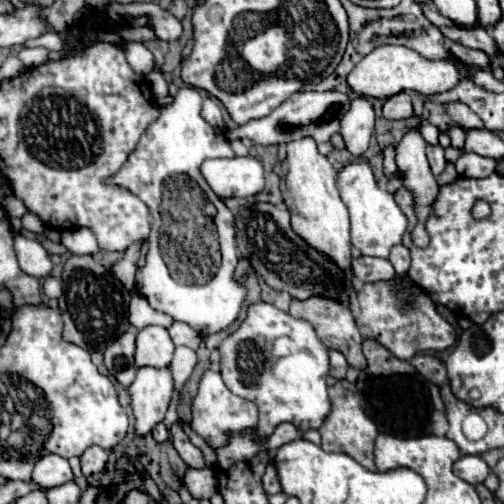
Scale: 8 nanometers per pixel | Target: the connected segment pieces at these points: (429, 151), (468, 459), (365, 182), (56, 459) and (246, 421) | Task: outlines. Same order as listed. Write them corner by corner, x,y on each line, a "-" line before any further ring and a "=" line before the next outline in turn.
428,146
428,148
426,148
426,156
428,156
428,162
430,162
432,174
434,174
434,176
440,176
440,174
444,172
444,166
446,166
444,150
442,150
440,146
=
462,456
454,464
454,472
458,478
476,486
476,484
482,484
486,480
486,476
490,474
490,468
480,456
=
366,162
350,164
342,168
338,174
338,186
340,186
342,202
348,206
348,212
350,212
352,246
356,246
362,254
388,258
390,248
400,244
406,232
406,216
396,206
392,194
388,194
376,184
372,168
=
46,454
36,462
32,480
36,484
40,484
42,488
54,488
54,486
74,480
74,474
72,474
66,458
58,456
58,454
=
204,372
202,376
202,382
200,382
200,388
198,388
198,394
192,402
192,430
196,434
200,434
208,444
210,448
220,448
220,444
226,444
228,442
228,434
232,432
242,432
246,428
252,428
258,424
258,412
256,412
256,406
236,394
232,394
218,372

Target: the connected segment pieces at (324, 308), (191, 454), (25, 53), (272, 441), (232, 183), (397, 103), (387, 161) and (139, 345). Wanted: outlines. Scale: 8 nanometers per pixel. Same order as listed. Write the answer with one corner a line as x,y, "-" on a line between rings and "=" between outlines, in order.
310,296
306,300
296,300
292,298
290,302
290,314
294,318
304,318
308,322
312,322
318,338
332,350
340,350
346,358
348,358
348,364
354,366
354,368
360,368
364,370
366,368
366,358
362,354
362,336
358,334
358,326
356,326
356,320
352,316
352,312
348,310
346,304
338,302
338,300
332,300
332,298
324,298
324,296
=
180,422
172,424
170,428
172,432
172,442
174,442
174,448
176,452
180,454
180,458
190,466
190,468
204,468
206,462
204,462
204,456
202,452
188,440
188,436
184,434
184,430
180,428
=
38,48
38,50
20,50
18,54
20,54
20,58
24,60
26,68
32,68
32,66
38,66
38,64
42,64
42,62
48,60
48,58
46,58
46,52
48,52
48,50
=
284,422
284,424
280,424
280,426
272,432
272,436
268,438
268,448
270,448
270,450
276,450
276,448
280,448
282,444
288,444
288,442
292,442
292,440
296,440
296,438
300,438
300,432
296,430
296,426
290,424
290,422
=
254,156
206,160
202,176
218,198
250,198
264,188
264,168
=
400,92
388,98
383,107
382,115
390,120
406,119
414,115
410,96
405,92
=
390,146
384,150
384,178
390,180
394,178
394,174
396,174
396,162
394,162
394,148
=
148,326
136,336
136,368
168,368
172,360
174,344
166,328

